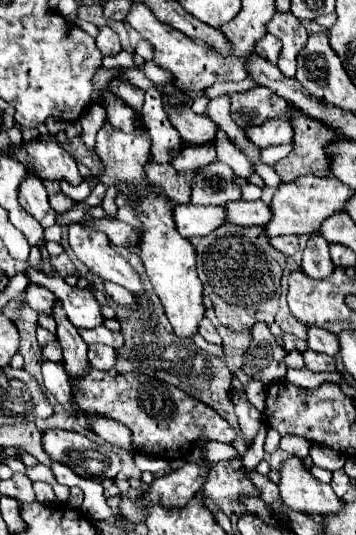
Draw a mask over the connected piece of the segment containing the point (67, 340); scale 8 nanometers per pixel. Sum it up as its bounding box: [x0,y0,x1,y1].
[54,302,88,380]

